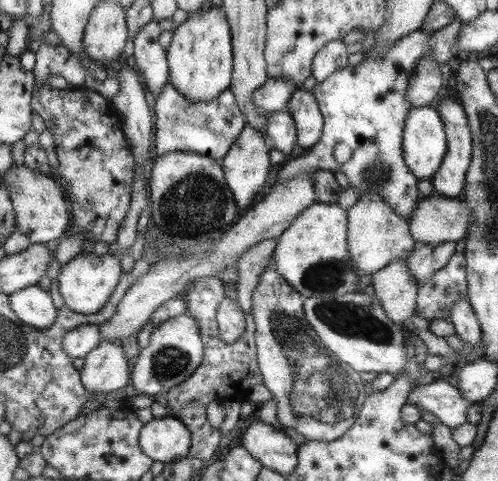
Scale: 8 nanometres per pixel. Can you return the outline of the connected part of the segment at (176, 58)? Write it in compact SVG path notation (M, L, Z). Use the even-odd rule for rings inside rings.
M223 5L210 6L209 10L189 13L187 19L175 29L176 36L168 49L170 82L190 99L191 103L215 101L219 94L230 89L234 74L234 39L230 19Z

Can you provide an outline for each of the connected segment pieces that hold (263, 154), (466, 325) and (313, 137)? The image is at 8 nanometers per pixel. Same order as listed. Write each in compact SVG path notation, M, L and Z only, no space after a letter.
M246 126L235 142L230 153L222 159L224 170L226 172L226 182L230 191L234 194L237 205L241 208L251 208L255 196L259 194L263 186L269 180L269 172L271 172L271 146L269 146L267 137L255 129L255 127Z
M468 297L455 302L451 321L457 329L457 337L463 340L464 344L471 344L474 347L482 339L482 327Z
M299 88L291 98L287 110L295 120L298 130L298 146L308 150L313 148L323 136L325 118L318 99L312 93Z

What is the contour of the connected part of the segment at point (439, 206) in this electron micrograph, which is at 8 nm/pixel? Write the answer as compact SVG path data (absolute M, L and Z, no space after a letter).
M432 193L419 202L409 221L411 234L415 237L418 245L437 247L445 242L459 242L466 238L471 226L471 207L460 198L449 199L443 195Z

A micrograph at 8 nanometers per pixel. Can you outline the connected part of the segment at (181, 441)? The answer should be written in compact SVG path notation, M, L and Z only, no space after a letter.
M170 415L167 418L153 418L146 423L140 433L140 446L143 452L157 462L170 463L187 458L192 446L192 434L182 419Z

